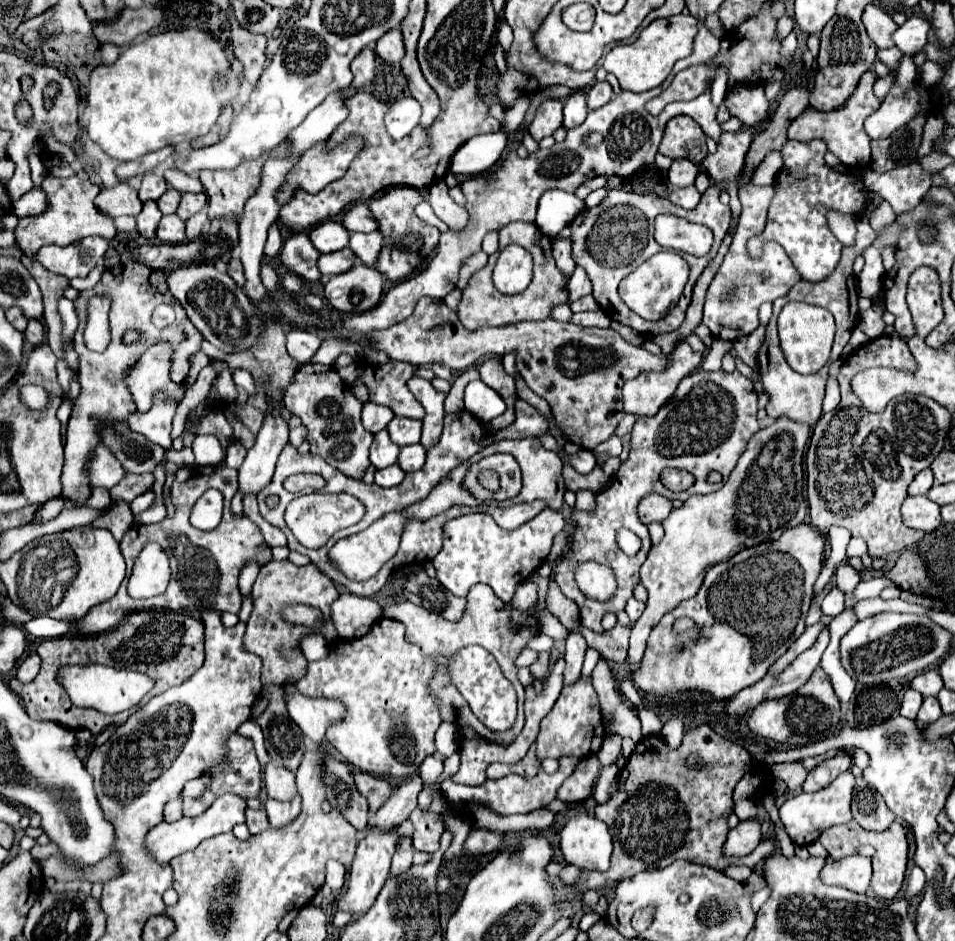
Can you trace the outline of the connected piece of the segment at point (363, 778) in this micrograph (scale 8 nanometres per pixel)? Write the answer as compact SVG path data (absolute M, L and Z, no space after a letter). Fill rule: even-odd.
M356 771L354 773L354 781L356 781L356 787L358 791L368 799L368 805L370 805L370 811L378 811L378 807L390 797L392 793L392 785L386 781L386 779L380 779L380 777L372 777L370 773L360 773Z

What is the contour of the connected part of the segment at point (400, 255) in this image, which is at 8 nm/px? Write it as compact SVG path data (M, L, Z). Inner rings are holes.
M392 187L390 191L378 195L378 197L372 197L368 201L368 207L370 211L374 213L374 217L378 219L380 223L380 233L384 235L384 245L382 245L382 251L380 251L380 257L378 257L378 263L376 263L376 269L386 273L390 281L402 281L406 279L410 273L414 273L416 269L422 267L422 263L428 259L428 255L432 253L432 249L436 247L438 243L438 237L440 237L440 231L436 227L430 227L426 225L424 221L420 221L416 215L414 215L414 207L422 201L424 197L420 195L418 189L412 189L412 187ZM408 237L416 237L420 241L420 249L418 251L412 251L408 245L406 245L406 239Z

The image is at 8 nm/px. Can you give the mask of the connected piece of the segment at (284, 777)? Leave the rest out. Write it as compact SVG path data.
M272 763L264 767L264 785L266 785L268 797L278 801L288 801L296 795L294 773L284 767L276 767Z

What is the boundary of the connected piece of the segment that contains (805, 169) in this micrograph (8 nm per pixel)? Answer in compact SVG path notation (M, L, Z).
M820 139L806 143L788 141L780 153L784 165L774 179L776 195L770 203L764 237L786 249L804 281L822 281L838 265L842 253L842 243L830 231L826 213L840 211L842 215L852 215L856 219L864 217L864 207L868 207L870 201L868 189L862 177L842 173L826 165L824 155L828 153L828 147Z

